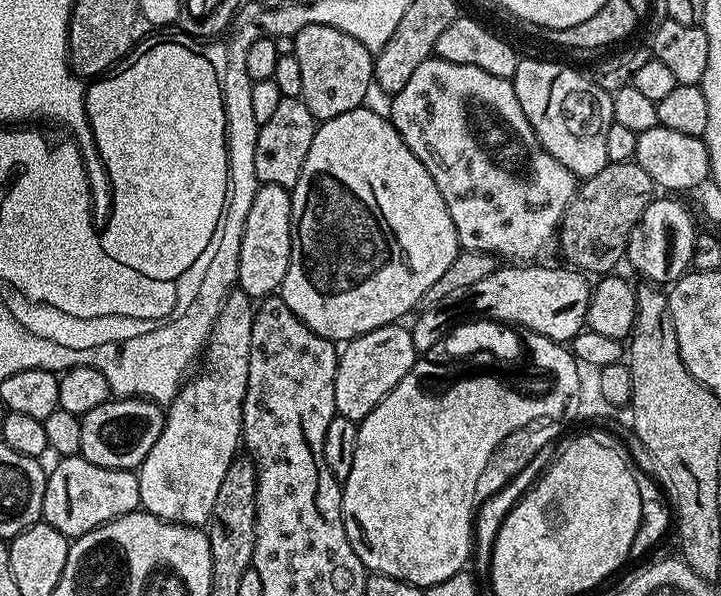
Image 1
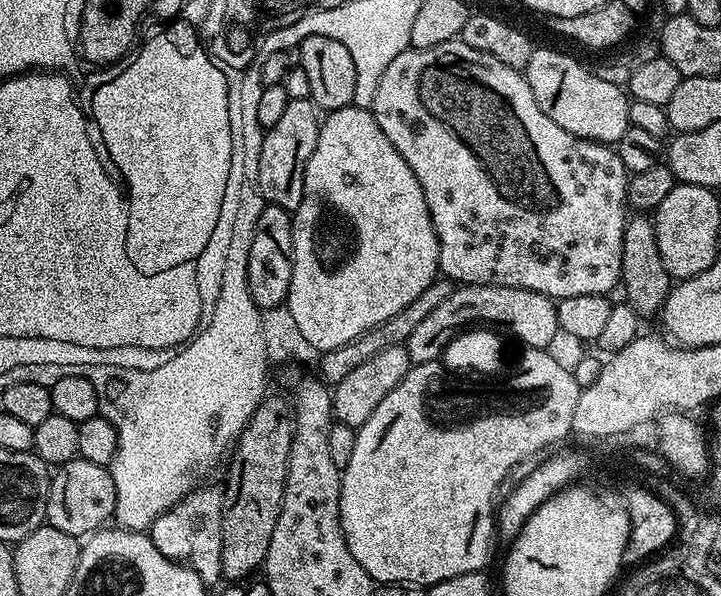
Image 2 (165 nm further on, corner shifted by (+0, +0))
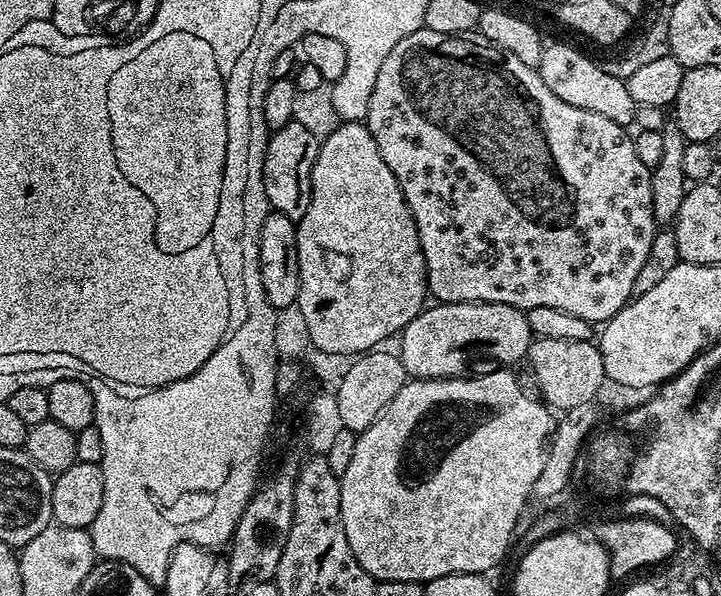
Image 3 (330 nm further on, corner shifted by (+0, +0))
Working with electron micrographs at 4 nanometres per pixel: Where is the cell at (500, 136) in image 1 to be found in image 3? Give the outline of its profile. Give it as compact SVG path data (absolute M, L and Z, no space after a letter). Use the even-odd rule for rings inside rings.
M425 27L402 38L402 42L390 50L386 62L382 62L382 70L378 70L378 79L374 82L374 94L370 94L366 123L386 166L390 166L390 174L398 178L398 186L416 220L418 242L428 271L428 291L433 301L441 304L498 302L525 310L550 306L600 326L632 299L634 278L638 278L638 270L642 270L642 262L646 262L646 254L650 254L650 242L654 242L658 225L650 198L652 169L639 160L634 139L630 132L628 136L629 129L625 125L610 122L610 118L594 114L594 110L582 110L570 106L570 102L562 102L562 98L542 82L537 69L518 62L518 58L496 48L484 36L438 34L438 30Z

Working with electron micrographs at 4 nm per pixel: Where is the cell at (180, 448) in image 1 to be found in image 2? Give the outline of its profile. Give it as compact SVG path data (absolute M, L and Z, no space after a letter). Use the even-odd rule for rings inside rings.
M201 486L164 512L153 522L150 535L154 546L166 558L188 565L200 579L223 577L222 570L222 506L224 493L219 487Z

